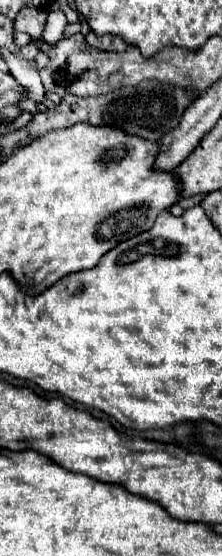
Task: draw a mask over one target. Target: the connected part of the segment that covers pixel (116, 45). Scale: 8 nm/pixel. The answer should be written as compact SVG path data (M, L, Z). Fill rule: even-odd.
M89 31L87 33L87 37L85 37L85 41L87 41L87 45L93 45L93 47L97 47L97 49L103 49L103 51L125 51L129 45L121 39L121 37L117 37L117 35L95 35L93 31Z

